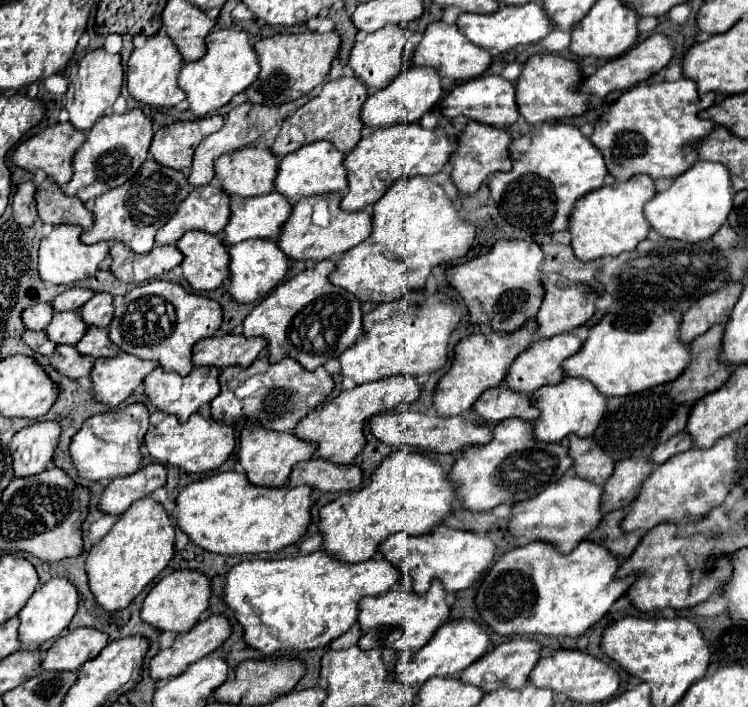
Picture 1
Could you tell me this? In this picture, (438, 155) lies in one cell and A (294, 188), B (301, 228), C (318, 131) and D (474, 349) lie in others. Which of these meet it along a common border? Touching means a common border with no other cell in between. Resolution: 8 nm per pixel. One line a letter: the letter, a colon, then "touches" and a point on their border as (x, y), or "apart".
A: touches (346, 174)
B: touches (349, 211)
C: touches (356, 144)
D: apart

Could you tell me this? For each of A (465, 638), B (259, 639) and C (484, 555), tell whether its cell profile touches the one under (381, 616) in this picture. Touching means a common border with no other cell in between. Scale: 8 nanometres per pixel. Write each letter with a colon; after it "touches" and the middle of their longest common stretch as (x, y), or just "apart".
A: touches (426, 642)
B: touches (368, 596)
C: touches (429, 587)

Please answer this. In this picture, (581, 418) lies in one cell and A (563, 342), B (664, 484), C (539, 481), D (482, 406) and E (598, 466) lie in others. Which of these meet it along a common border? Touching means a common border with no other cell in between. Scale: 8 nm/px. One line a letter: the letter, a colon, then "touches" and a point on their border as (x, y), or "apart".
A: touches (547, 385)
B: apart
C: touches (543, 440)
D: touches (536, 407)
E: touches (577, 436)

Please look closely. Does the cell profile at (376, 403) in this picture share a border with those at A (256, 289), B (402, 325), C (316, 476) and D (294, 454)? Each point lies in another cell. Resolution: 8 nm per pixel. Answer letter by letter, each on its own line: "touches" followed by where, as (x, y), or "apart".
A: apart
B: touches (385, 377)
C: touches (331, 461)
D: touches (307, 442)

